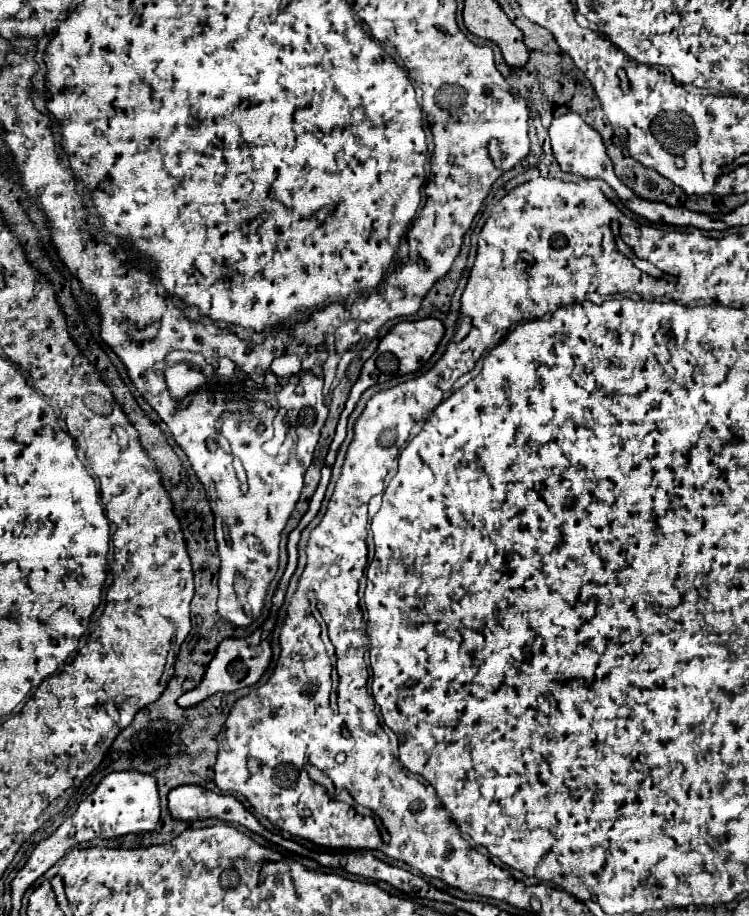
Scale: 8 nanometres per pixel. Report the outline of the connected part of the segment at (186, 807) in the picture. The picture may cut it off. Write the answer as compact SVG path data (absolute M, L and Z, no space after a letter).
M196 784L178 786L168 794L168 808L174 820L192 822L192 820L204 820L204 818L216 818L230 824L238 824L248 828L250 832L256 832L264 838L270 838L272 834L256 820L254 814L250 814L242 802L238 802L230 794L216 794L212 790L206 790Z

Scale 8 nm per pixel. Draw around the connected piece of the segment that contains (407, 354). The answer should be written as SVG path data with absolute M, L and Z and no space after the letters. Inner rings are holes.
M424 318L416 322L398 322L380 340L378 354L392 352L398 358L398 374L412 374L434 354L444 326L436 318Z

